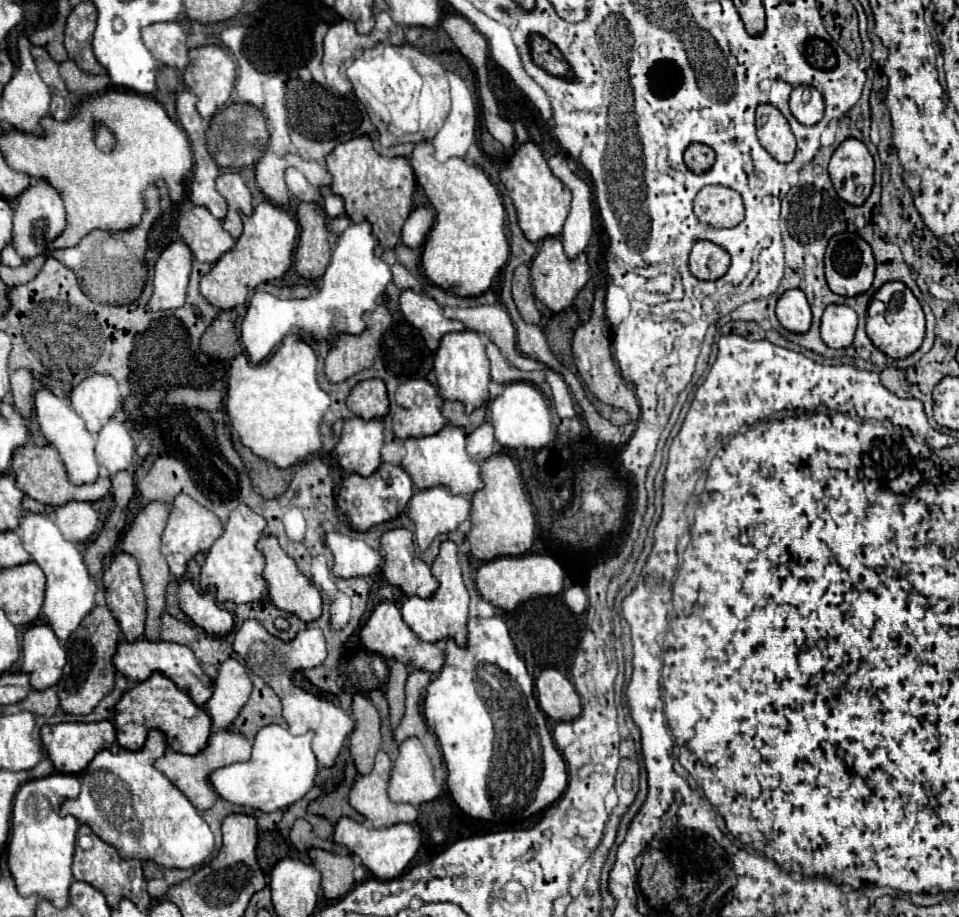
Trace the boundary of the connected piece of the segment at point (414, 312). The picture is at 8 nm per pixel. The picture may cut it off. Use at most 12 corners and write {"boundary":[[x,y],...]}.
{"boundary":[[402,291],[398,307],[430,351],[442,335],[464,331],[426,293]]}

